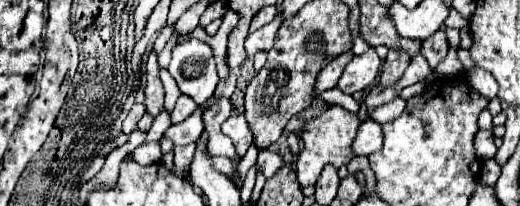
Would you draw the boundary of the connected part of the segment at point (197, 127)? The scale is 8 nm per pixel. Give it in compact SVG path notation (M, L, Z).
M201 108L195 110L185 122L171 126L163 135L163 138L168 138L175 146L187 146L197 142L197 138L203 132L203 120L201 120Z

